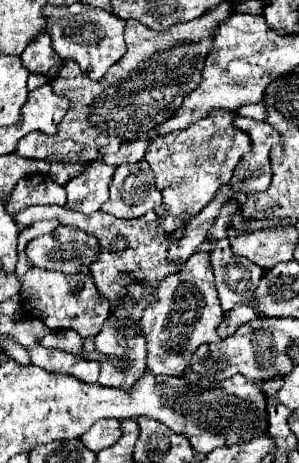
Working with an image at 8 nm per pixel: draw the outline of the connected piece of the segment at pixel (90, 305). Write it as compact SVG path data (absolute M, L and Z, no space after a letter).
M32 267L24 277L20 277L20 283L20 295L30 307L28 313L32 317L46 321L46 325L52 329L74 329L80 333L82 339L90 339L98 335L100 327L110 315L110 303L104 297L100 297L100 301L94 301L98 299L98 289L90 275L78 273L74 277L66 277L64 273Z

